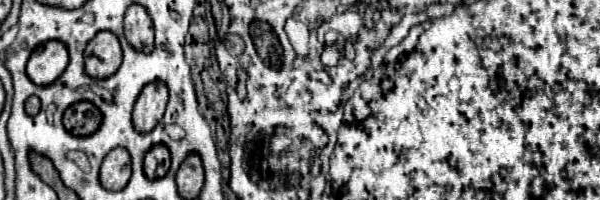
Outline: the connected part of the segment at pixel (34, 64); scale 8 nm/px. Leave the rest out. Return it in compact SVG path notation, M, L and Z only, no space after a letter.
M49 40L33 50L27 62L27 76L35 84L45 86L55 82L63 74L67 64L69 64L67 46L59 40Z

